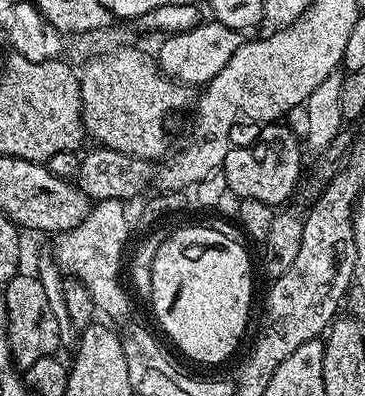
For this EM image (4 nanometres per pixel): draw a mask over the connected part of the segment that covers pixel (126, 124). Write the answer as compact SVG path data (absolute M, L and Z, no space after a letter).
M121 46L110 54L101 54L93 58L85 67L80 67L81 80L81 119L85 125L85 133L94 138L98 147L130 154L133 158L154 160L161 153L164 155L170 149L169 138L165 135L165 121L169 114L176 110L190 109L195 98L194 87L178 84L172 78L161 73L157 63L149 58L137 46Z

